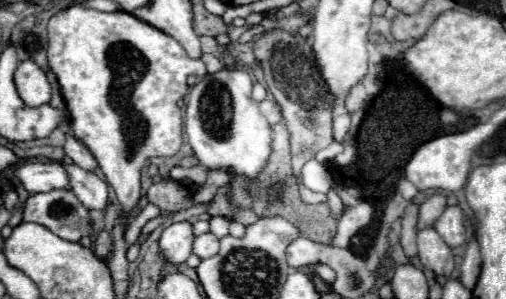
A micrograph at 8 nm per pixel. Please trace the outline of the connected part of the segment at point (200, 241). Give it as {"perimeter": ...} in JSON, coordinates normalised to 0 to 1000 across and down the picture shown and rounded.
{"perimeter":[[[407,776],[407,783],[387,789],[387,803],[383,803],[383,849],[403,870],[403,863],[415,863],[415,856],[427,856],[431,823],[435,823],[435,803],[419,776]]]}

